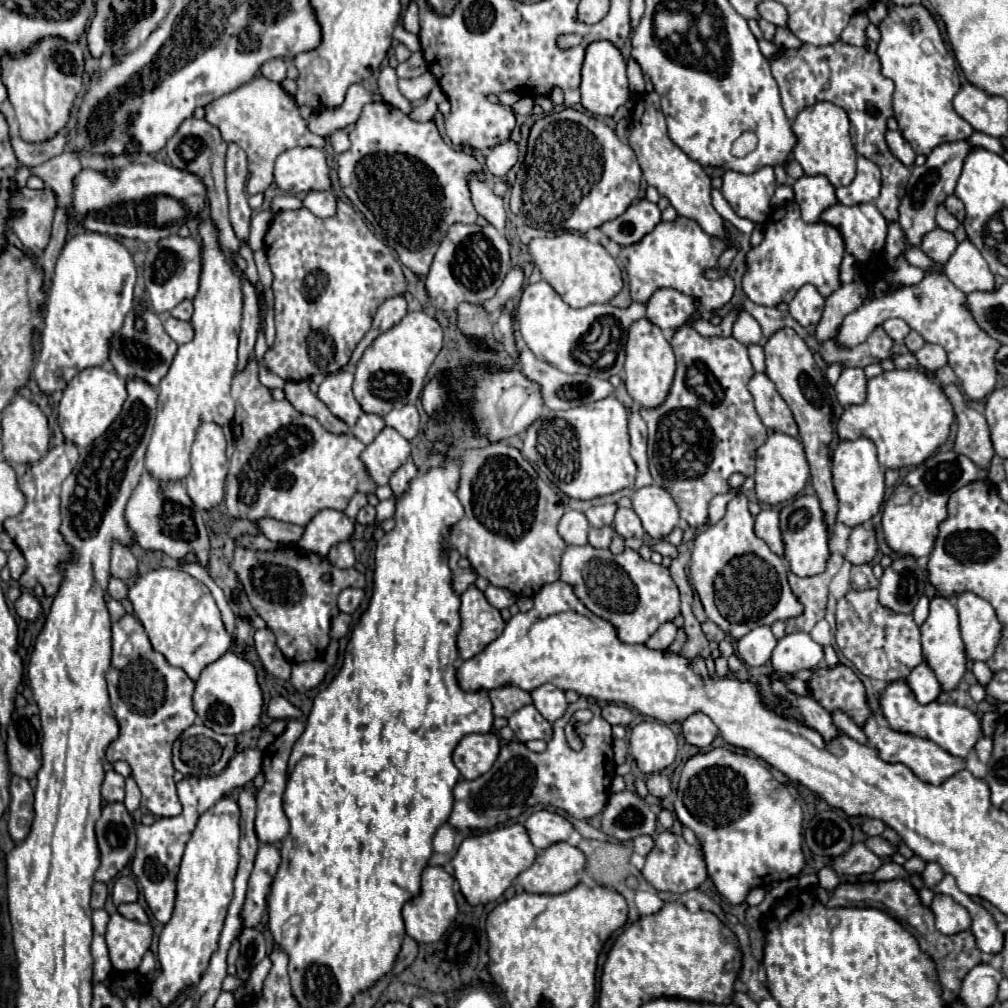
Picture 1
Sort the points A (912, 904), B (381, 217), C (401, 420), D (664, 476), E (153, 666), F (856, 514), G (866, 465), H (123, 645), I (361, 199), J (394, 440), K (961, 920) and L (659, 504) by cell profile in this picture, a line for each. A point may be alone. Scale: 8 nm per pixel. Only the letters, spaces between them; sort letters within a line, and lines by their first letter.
A
B I
C
D
E H
F G
J
K
L

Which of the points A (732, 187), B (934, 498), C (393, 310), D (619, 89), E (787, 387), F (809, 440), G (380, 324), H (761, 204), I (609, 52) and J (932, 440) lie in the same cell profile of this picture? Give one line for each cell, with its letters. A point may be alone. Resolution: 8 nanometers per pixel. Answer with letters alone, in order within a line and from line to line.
A H
B
C G
D I
E F
J

